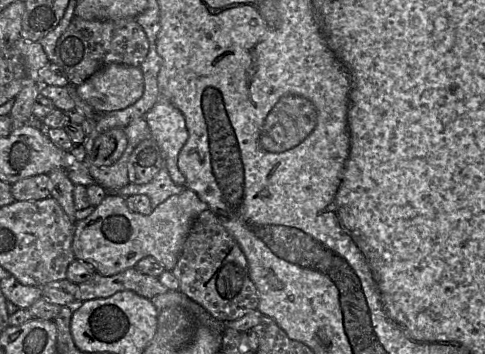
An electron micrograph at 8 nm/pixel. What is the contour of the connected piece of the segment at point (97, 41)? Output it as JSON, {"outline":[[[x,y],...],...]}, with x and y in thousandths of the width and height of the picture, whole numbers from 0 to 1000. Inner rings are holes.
{"outline":[[[153,45],[118,113],[111,178],[130,192],[144,237],[161,243],[223,181],[287,189],[305,153],[305,133],[301,96],[278,51],[206,59]]]}

